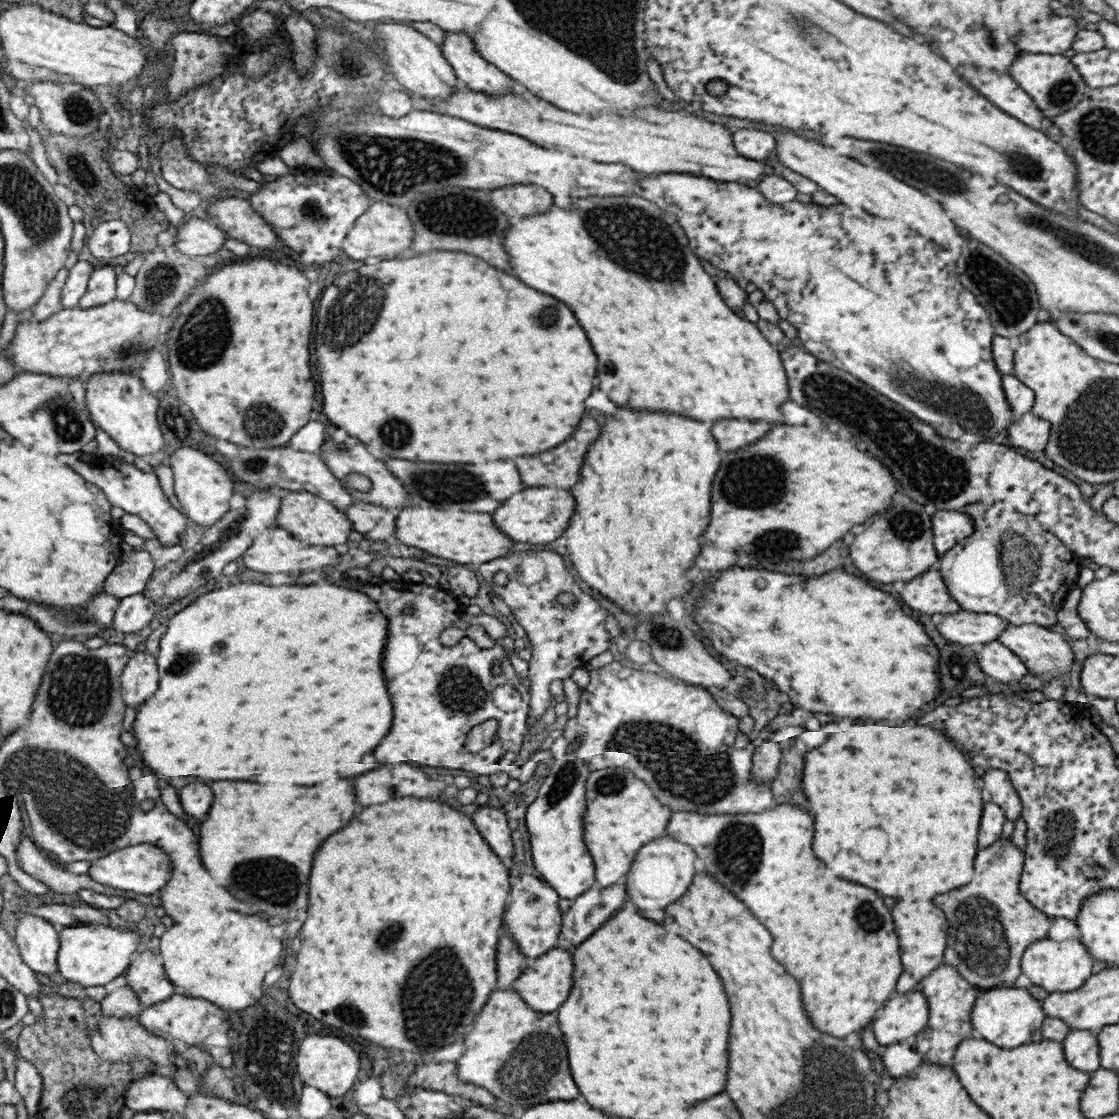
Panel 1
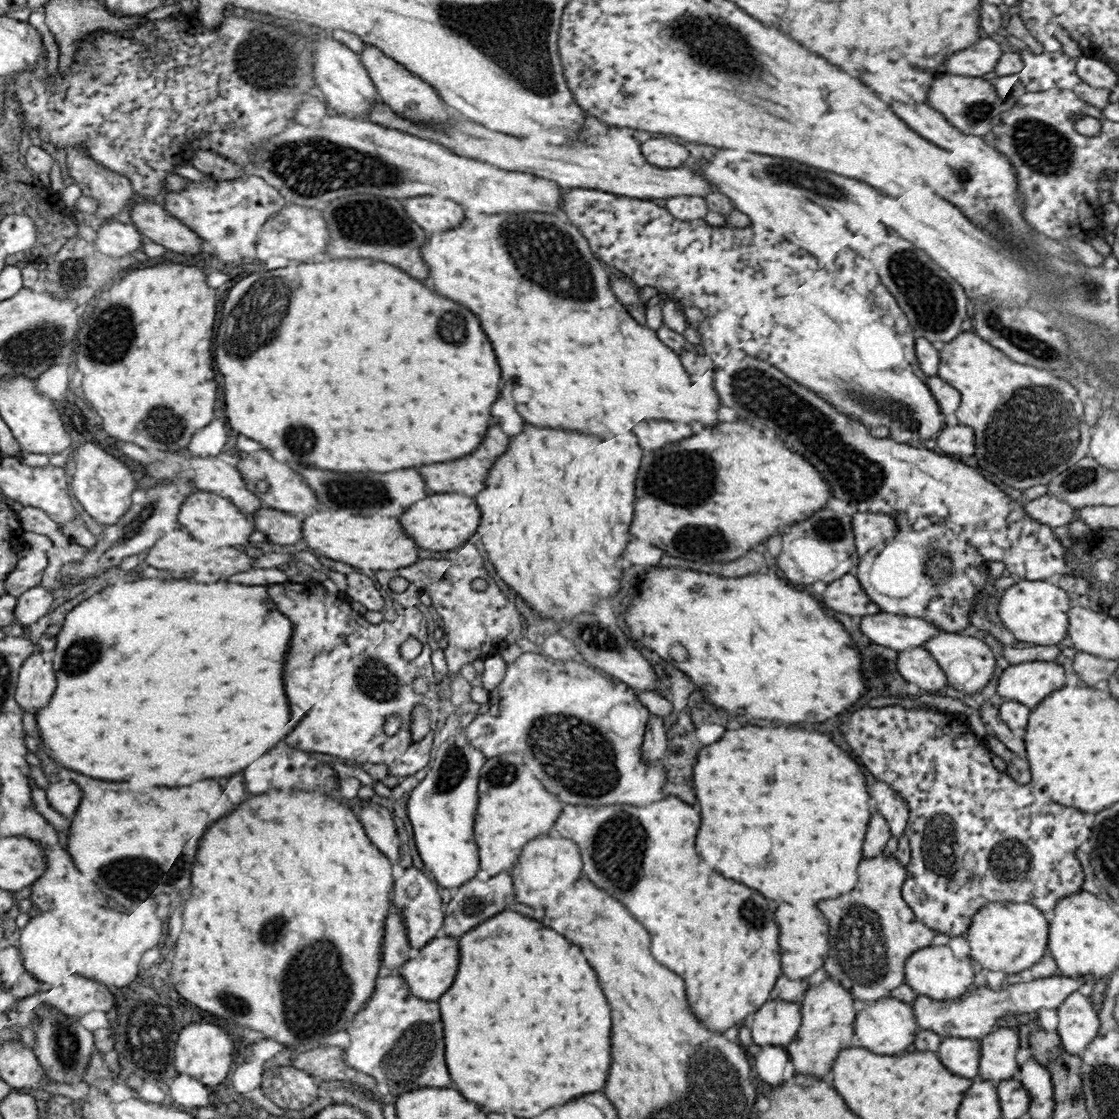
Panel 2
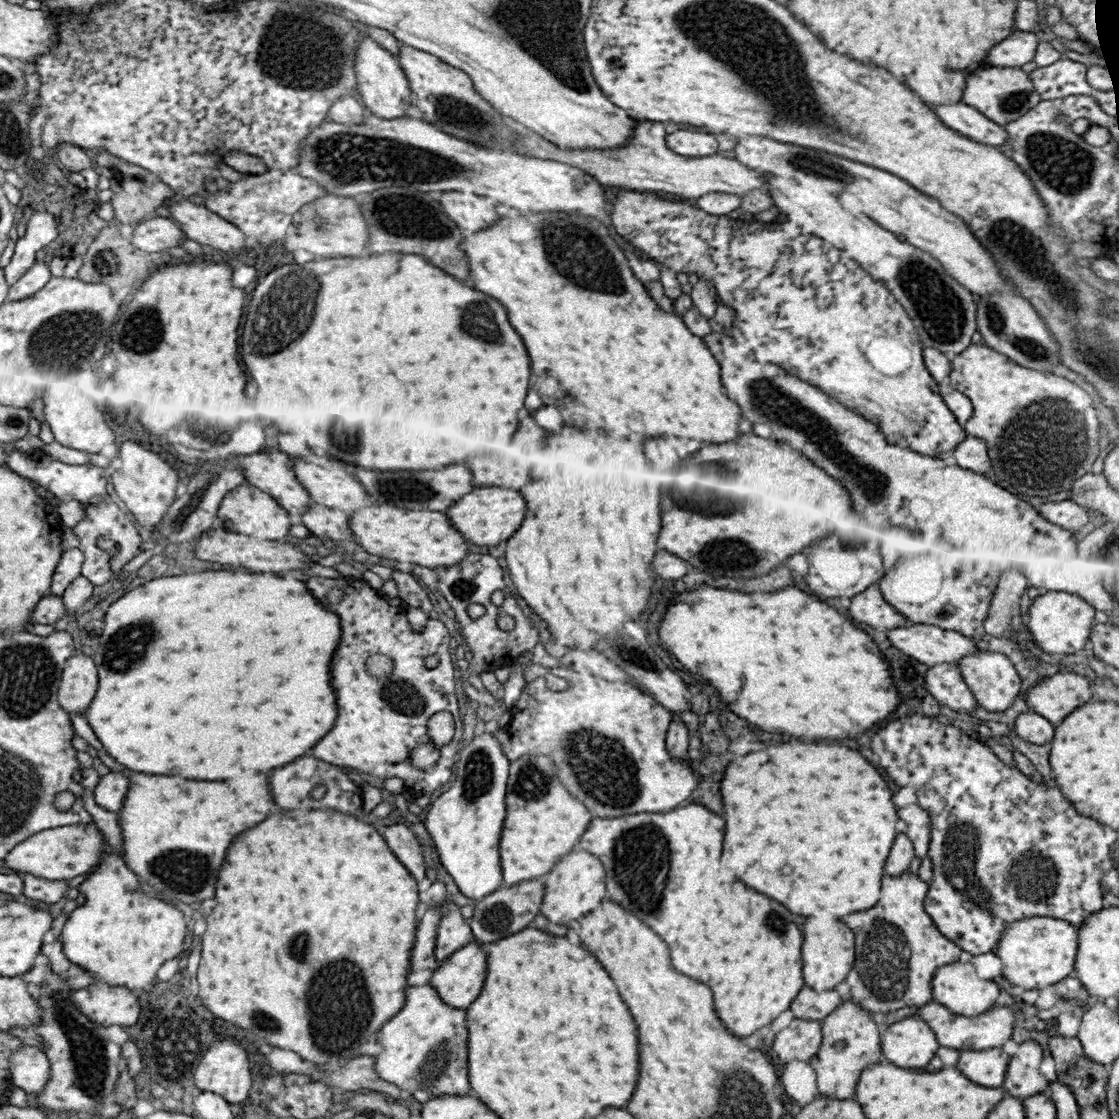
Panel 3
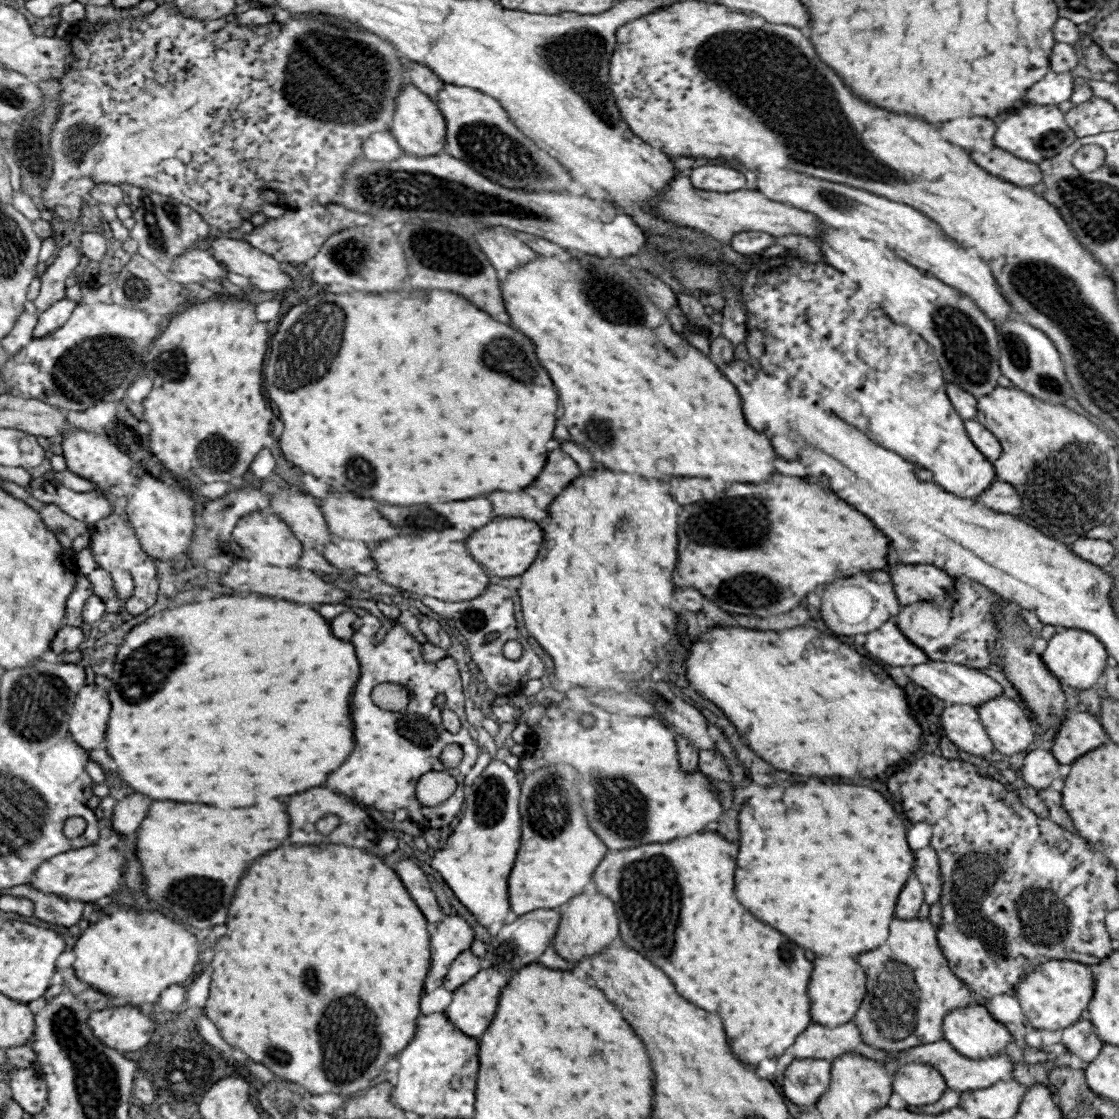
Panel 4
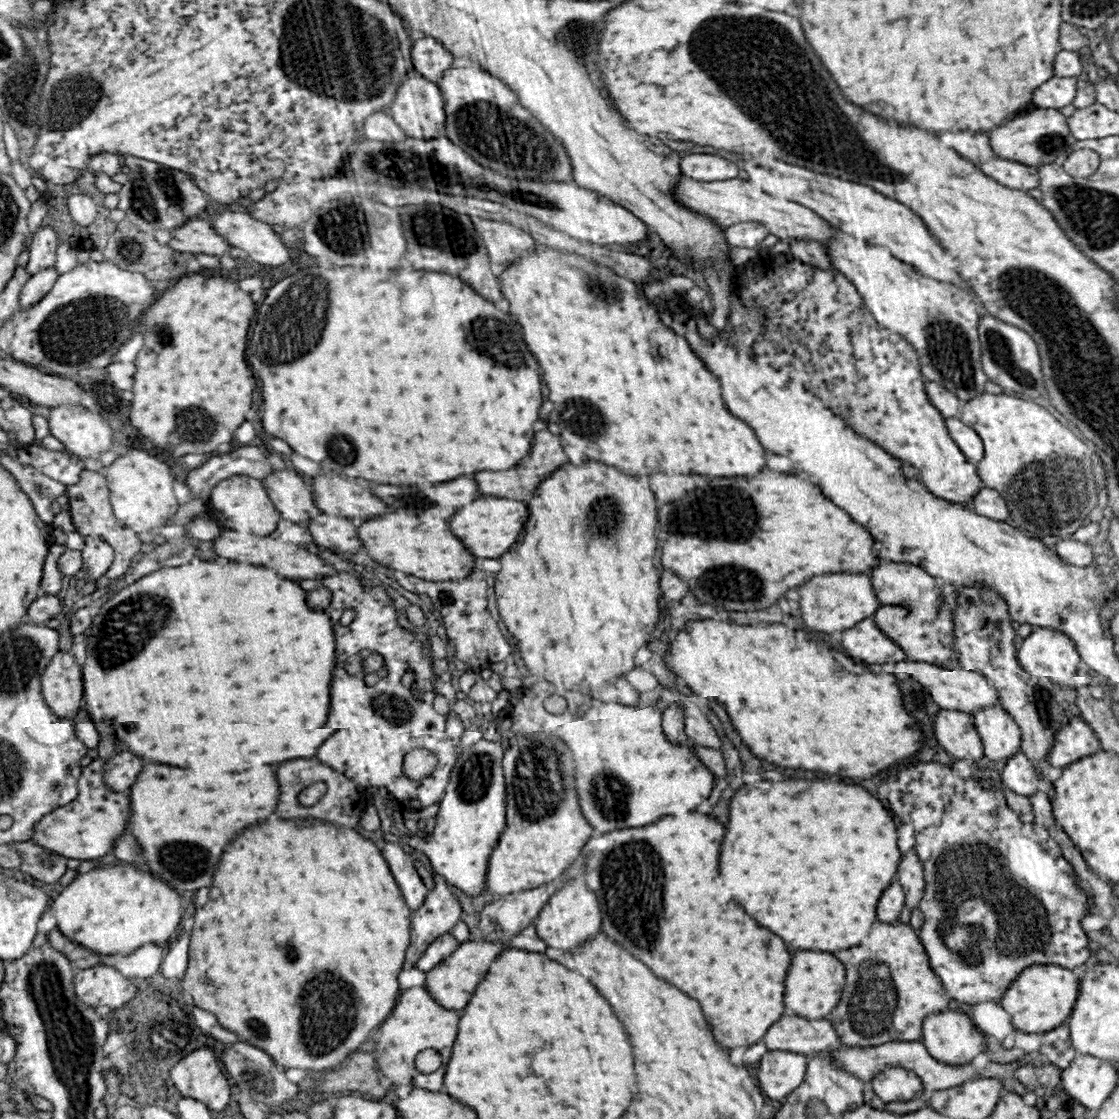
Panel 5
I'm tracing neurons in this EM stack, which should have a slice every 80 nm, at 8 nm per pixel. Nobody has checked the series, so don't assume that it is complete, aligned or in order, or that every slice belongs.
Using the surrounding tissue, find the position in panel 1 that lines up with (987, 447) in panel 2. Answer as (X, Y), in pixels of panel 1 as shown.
(1068, 442)

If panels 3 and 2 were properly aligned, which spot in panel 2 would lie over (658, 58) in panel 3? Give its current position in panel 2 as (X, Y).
(631, 66)

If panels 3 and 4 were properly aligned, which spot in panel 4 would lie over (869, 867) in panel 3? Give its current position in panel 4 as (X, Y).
(876, 903)

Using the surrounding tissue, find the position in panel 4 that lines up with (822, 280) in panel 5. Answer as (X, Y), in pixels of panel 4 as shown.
(835, 286)

